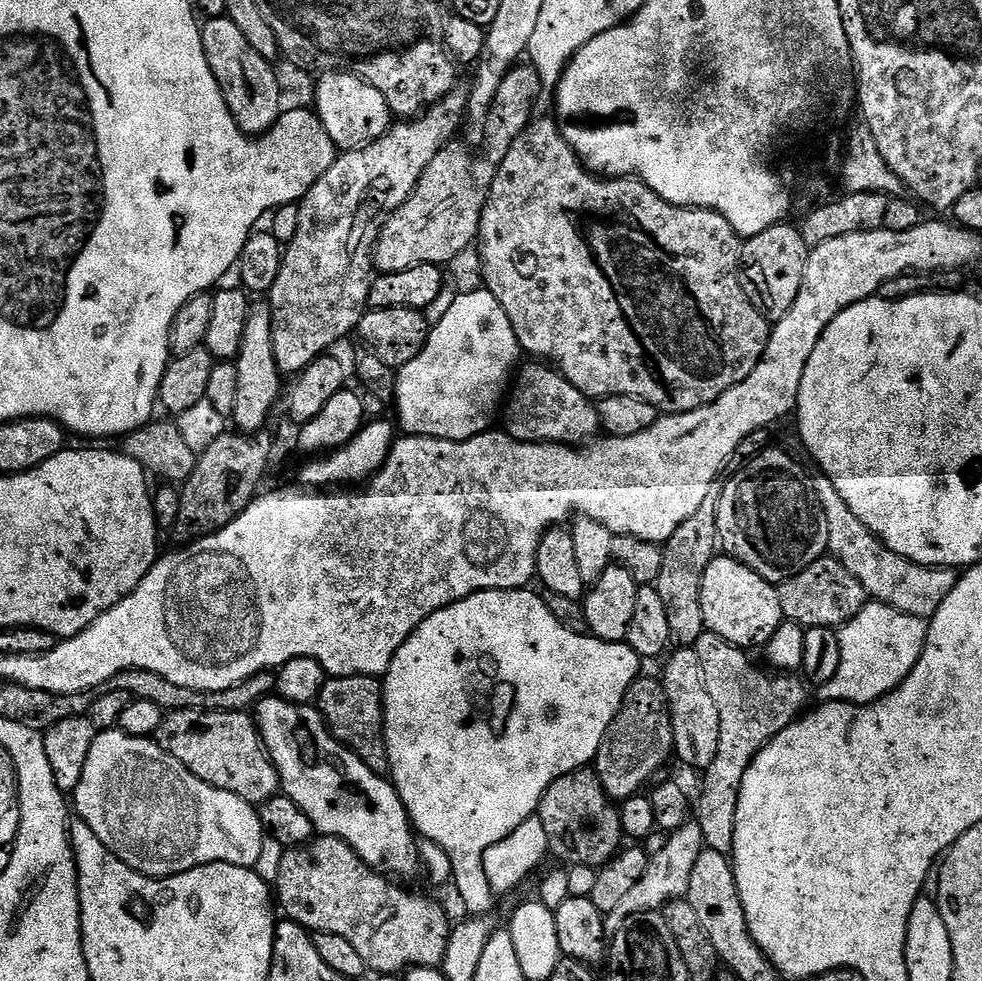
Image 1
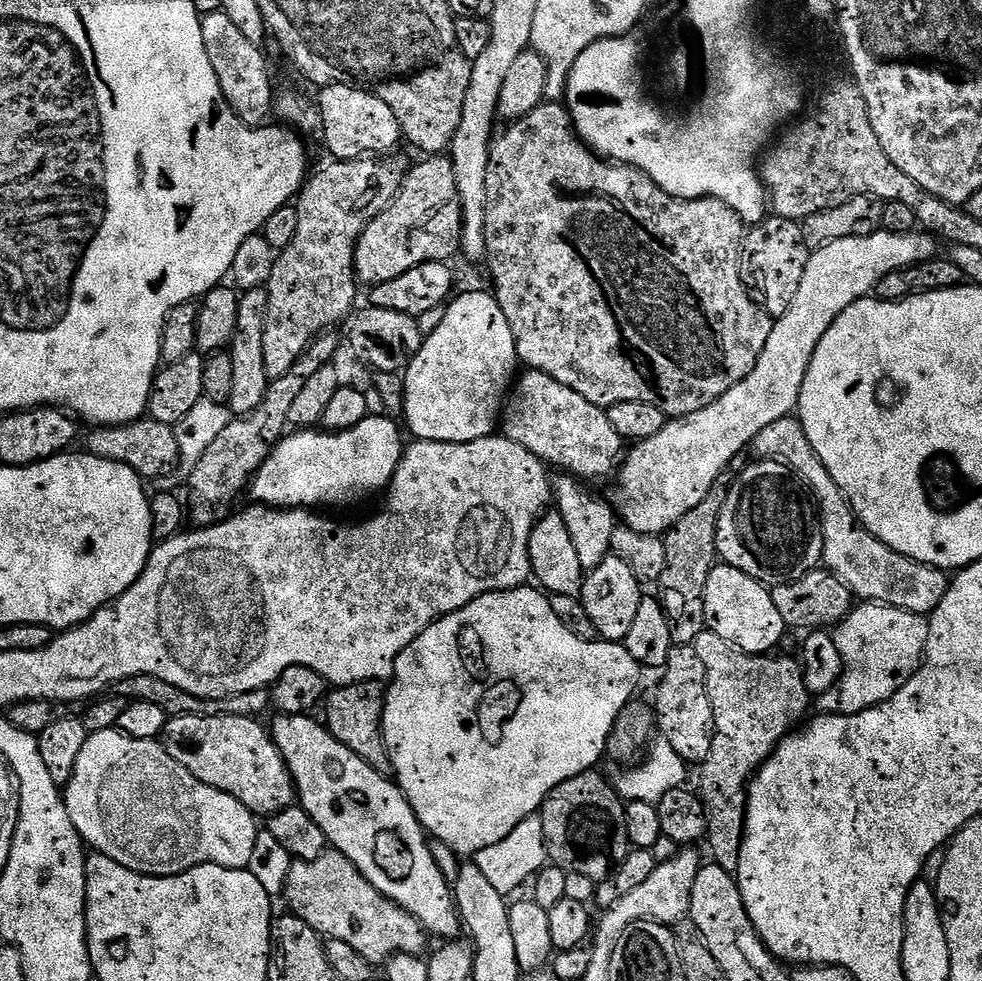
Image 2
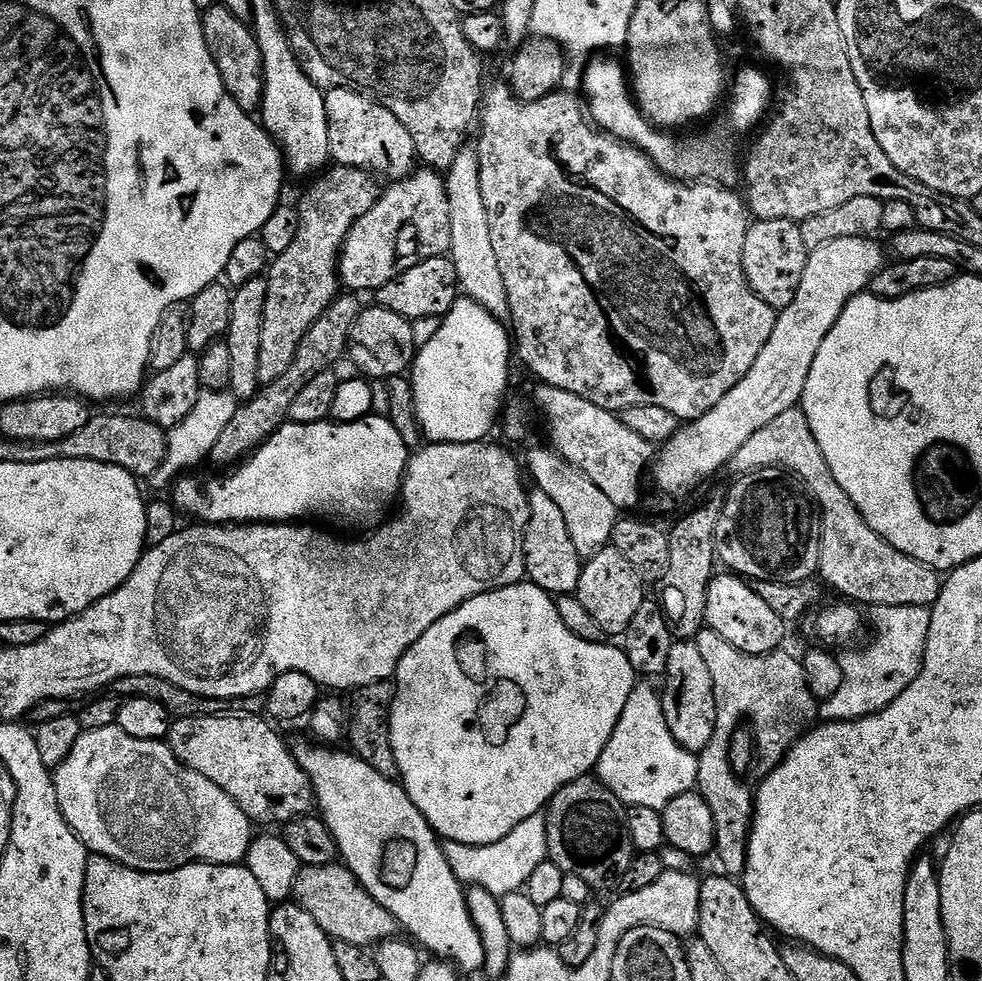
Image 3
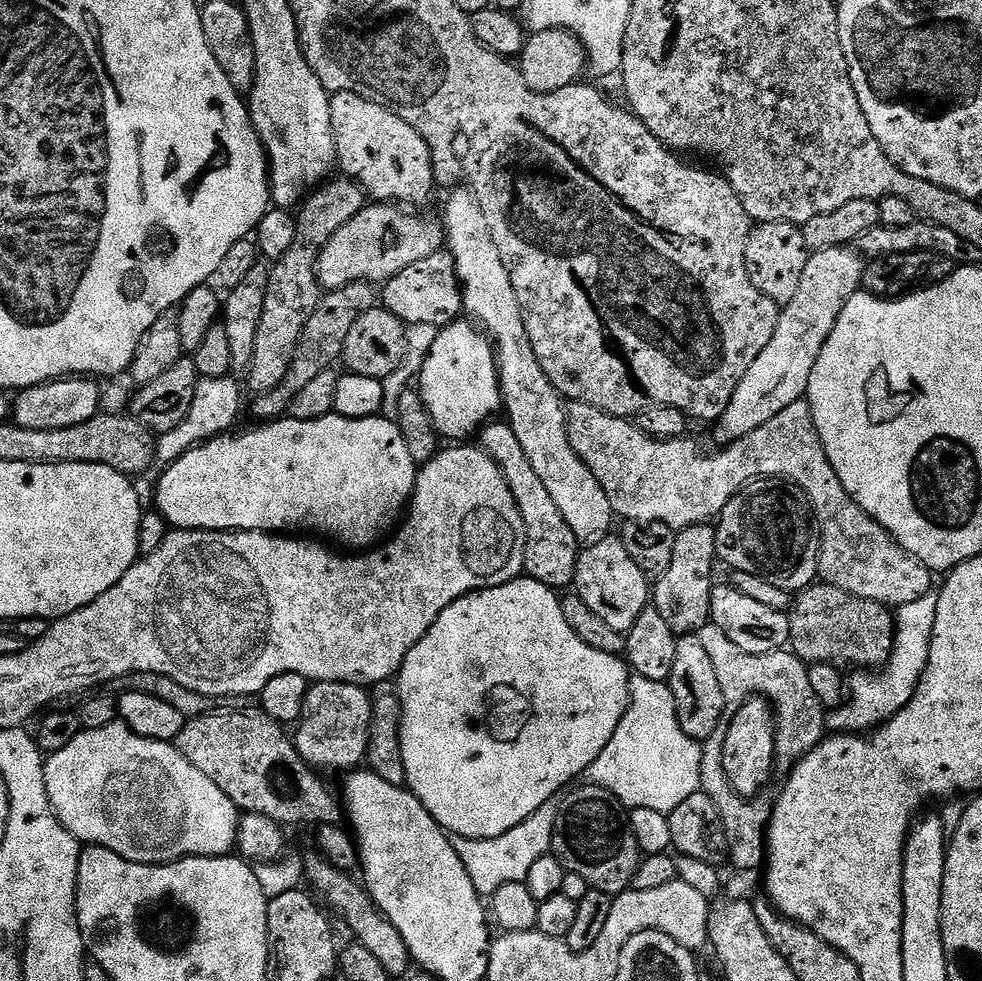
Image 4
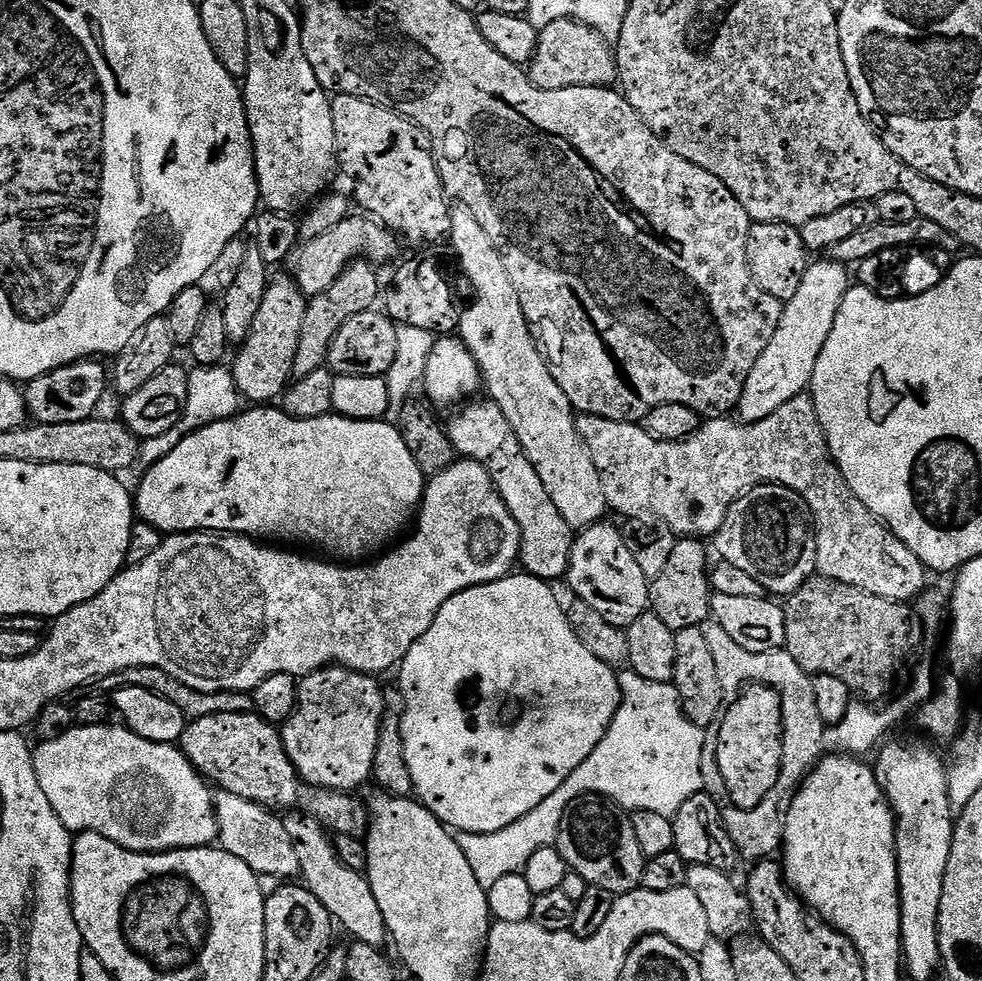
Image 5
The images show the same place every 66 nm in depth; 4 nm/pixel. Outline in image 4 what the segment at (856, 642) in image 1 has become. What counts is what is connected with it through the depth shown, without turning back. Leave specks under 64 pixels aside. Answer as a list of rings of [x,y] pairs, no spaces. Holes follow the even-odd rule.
[[[929,594],[918,602],[906,602],[895,609],[896,638],[892,653],[879,670],[856,670],[846,684],[846,699],[838,708],[827,713],[826,728],[832,734],[863,734],[879,728],[891,718],[910,698],[914,698],[918,682],[926,670],[930,642],[934,634],[934,618],[938,614],[938,595]]]

